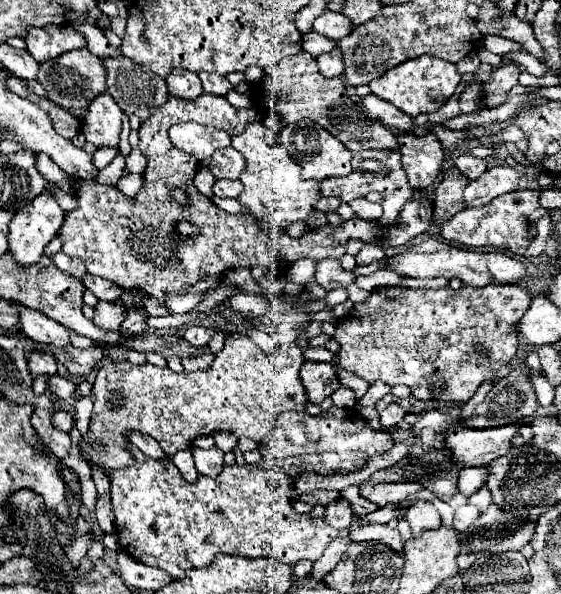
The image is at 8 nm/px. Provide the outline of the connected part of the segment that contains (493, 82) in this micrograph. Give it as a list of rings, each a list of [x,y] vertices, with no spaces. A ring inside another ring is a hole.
[[[504,64],[500,68],[496,68],[490,78],[484,84],[486,90],[486,106],[498,106],[506,102],[506,94],[510,88],[514,88],[518,84],[518,66],[516,64]]]

